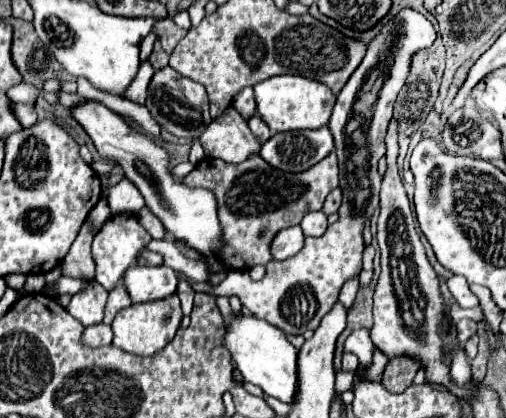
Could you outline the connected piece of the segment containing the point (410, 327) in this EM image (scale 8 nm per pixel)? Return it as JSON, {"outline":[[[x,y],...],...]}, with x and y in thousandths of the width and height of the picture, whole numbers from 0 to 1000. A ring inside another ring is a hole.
{"outline":[[[775,287],[763,316],[763,383],[767,402],[755,431],[751,459],[751,522],[747,522],[747,589],[755,612],[755,660],[747,665],[739,699],[739,780],[731,789],[735,818],[743,833],[763,842],[763,852],[814,852],[830,856],[842,880],[842,909],[877,919],[897,947],[925,947],[945,923],[937,909],[929,928],[901,928],[893,909],[885,909],[885,861],[877,861],[877,842],[870,842],[870,804],[866,775],[885,742],[877,727],[866,665],[854,636],[842,622],[838,589],[822,555],[818,517],[810,502],[810,483],[802,455],[794,445],[794,426],[787,416],[787,292]]]}

